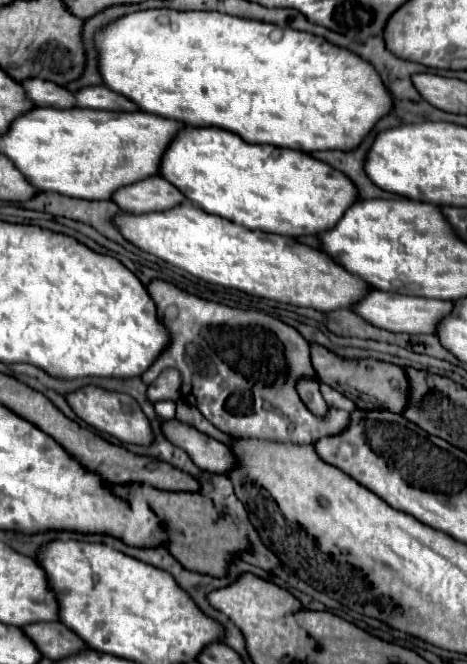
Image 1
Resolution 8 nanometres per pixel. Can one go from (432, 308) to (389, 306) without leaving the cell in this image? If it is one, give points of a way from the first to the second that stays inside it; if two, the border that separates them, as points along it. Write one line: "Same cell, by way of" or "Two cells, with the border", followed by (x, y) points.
Same cell, by way of (431, 315)

